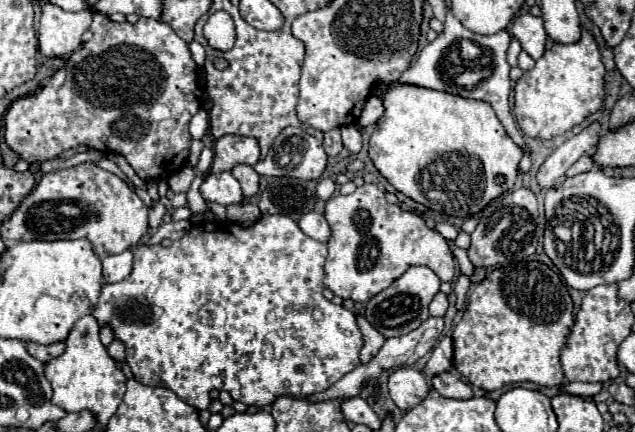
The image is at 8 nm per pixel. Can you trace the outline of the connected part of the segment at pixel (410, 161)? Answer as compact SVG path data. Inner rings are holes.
M392 85L382 101L386 111L376 123L368 153L396 191L432 211L470 217L512 189L522 149L508 137L490 105L414 85ZM496 175L504 175L506 183L496 185Z

